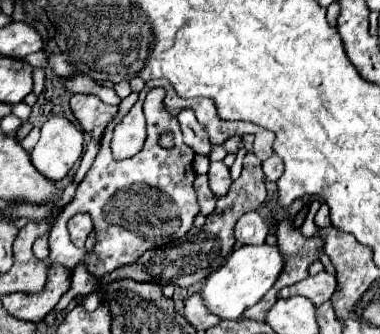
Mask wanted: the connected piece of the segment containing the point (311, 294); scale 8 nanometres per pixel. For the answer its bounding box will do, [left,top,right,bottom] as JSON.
[279,271,335,305]

